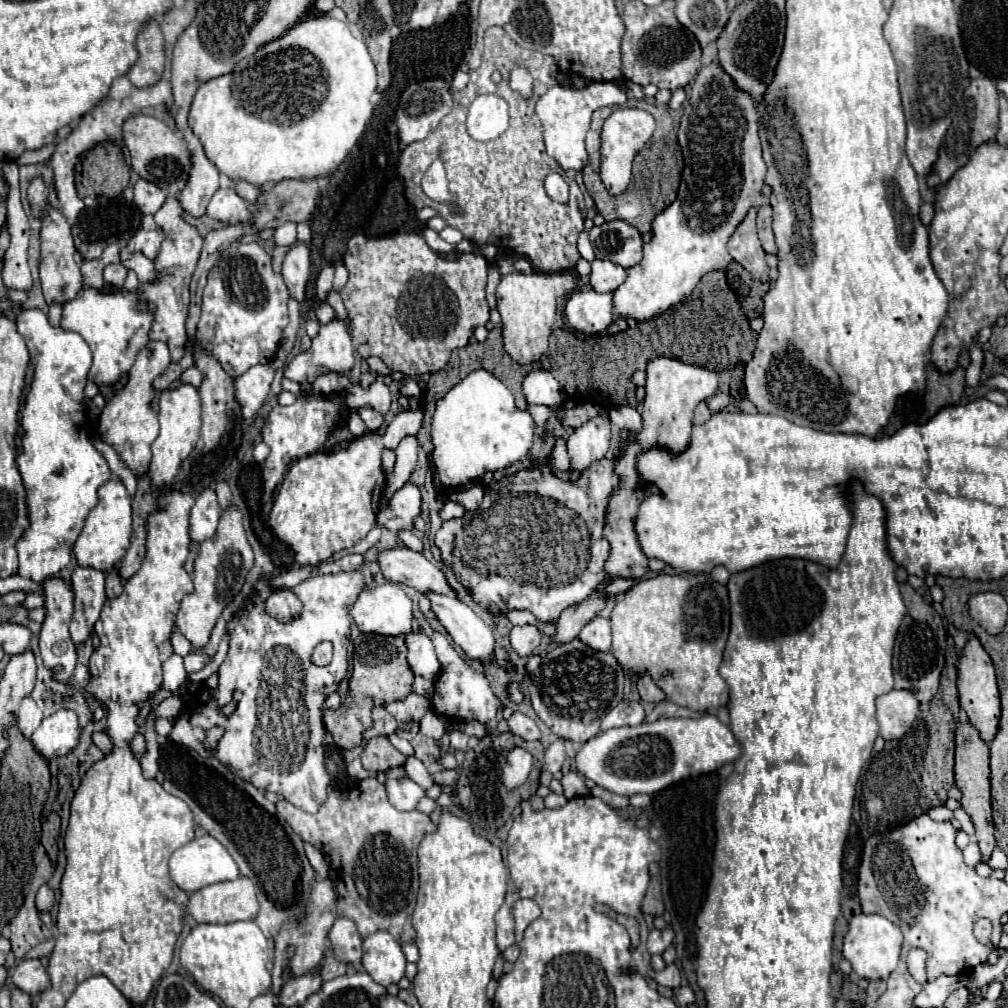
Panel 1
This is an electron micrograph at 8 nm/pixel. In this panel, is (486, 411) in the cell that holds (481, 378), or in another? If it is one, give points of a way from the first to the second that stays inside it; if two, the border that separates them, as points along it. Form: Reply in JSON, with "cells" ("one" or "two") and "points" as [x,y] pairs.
{"cells":"one","points":[[481,395]]}

